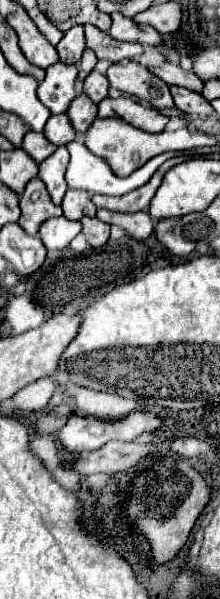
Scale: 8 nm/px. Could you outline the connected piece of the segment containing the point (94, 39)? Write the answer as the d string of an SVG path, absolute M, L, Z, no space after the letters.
M88 24L86 30L86 46L96 52L98 58L106 58L110 62L120 62L124 58L136 58L144 52L144 46L138 42L118 42L110 34L98 30L96 26Z

